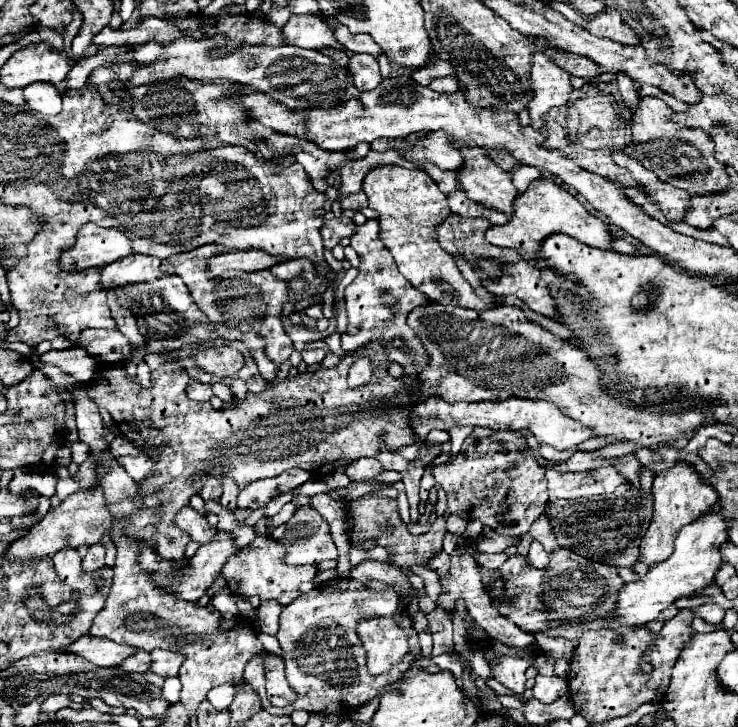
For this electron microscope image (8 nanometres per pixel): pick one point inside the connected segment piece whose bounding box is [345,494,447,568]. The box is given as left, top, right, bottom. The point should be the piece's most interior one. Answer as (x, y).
(370, 515)

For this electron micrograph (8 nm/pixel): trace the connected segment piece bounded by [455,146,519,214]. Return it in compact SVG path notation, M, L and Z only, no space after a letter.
M463 146L461 156L465 158L465 166L455 172L457 184L467 194L467 198L499 212L511 214L513 200L519 194L511 184L511 176L487 156L485 148Z

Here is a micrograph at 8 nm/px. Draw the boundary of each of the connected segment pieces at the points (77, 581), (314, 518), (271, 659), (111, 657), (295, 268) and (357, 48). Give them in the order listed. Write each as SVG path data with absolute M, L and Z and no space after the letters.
M71 548L71 550L61 550L53 558L57 574L63 578L67 586L71 586L77 592L83 592L87 588L95 588L93 578L81 578L81 556Z
M299 506L295 510L293 518L289 520L289 532L281 540L285 540L285 548L287 548L285 562L289 562L289 564L319 564L323 560L337 560L339 558L339 550L329 536L327 522L311 506Z
M269 653L265 676L267 676L267 698L269 698L269 702L277 708L291 706L295 694L287 682L285 665L280 657Z
M89 634L77 638L77 642L71 642L63 650L73 652L81 658L87 658L91 664L101 666L101 668L119 666L121 660L125 660L127 656L131 656L135 652L133 646L121 646L121 644L109 642L105 638L93 638Z
M299 260L297 264L293 264L293 262L281 262L281 264L273 266L273 268L271 268L271 272L273 272L279 280L289 282L291 278L295 278L295 274L297 274L297 272L301 272L301 268L305 268L305 260L303 260L303 262Z
M325 18L325 22L329 22L329 26L333 26L333 34L337 34L337 42L341 42L341 46L347 52L367 52L377 56L379 52L383 52L373 38L369 38L369 34L351 34L347 26L341 26L341 22L337 22L335 18Z

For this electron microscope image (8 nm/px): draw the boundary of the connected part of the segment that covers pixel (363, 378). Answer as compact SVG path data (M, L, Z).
M359 356L351 368L349 368L349 374L347 374L347 384L351 388L357 388L361 384L367 384L373 376L373 362L369 356Z

